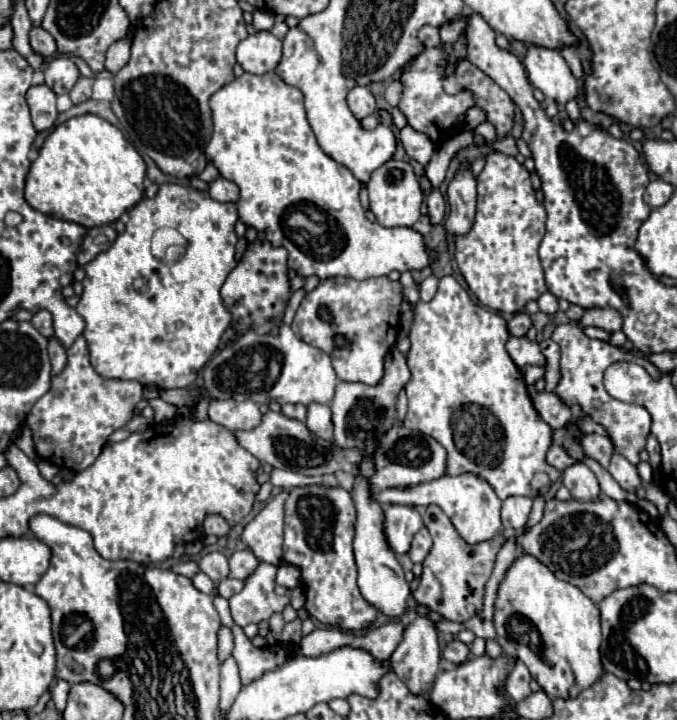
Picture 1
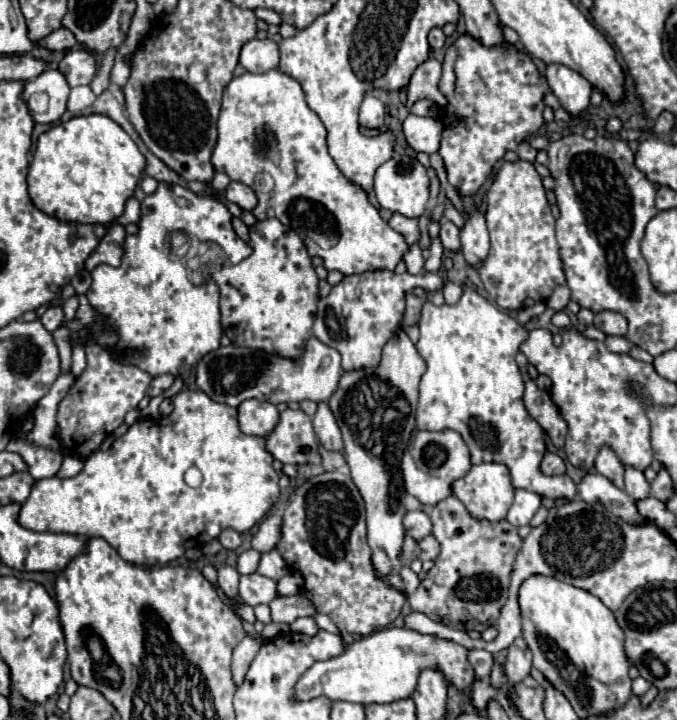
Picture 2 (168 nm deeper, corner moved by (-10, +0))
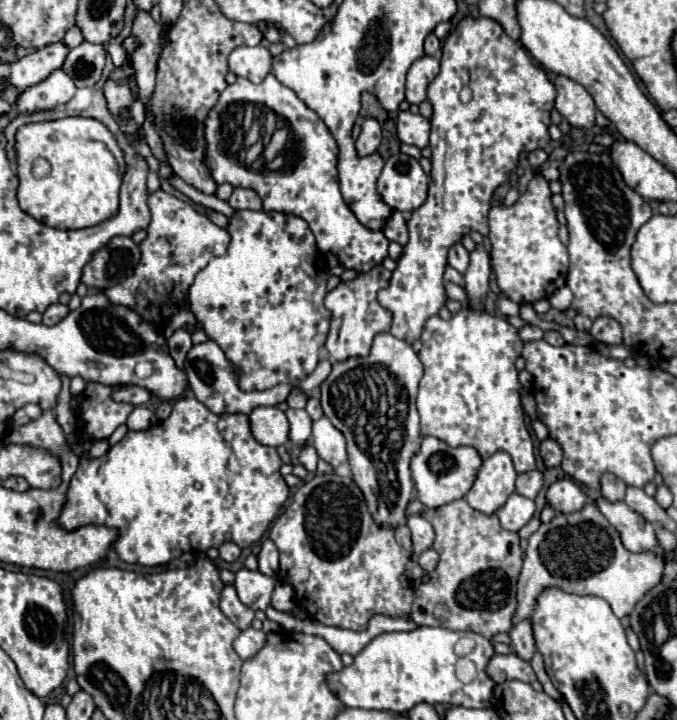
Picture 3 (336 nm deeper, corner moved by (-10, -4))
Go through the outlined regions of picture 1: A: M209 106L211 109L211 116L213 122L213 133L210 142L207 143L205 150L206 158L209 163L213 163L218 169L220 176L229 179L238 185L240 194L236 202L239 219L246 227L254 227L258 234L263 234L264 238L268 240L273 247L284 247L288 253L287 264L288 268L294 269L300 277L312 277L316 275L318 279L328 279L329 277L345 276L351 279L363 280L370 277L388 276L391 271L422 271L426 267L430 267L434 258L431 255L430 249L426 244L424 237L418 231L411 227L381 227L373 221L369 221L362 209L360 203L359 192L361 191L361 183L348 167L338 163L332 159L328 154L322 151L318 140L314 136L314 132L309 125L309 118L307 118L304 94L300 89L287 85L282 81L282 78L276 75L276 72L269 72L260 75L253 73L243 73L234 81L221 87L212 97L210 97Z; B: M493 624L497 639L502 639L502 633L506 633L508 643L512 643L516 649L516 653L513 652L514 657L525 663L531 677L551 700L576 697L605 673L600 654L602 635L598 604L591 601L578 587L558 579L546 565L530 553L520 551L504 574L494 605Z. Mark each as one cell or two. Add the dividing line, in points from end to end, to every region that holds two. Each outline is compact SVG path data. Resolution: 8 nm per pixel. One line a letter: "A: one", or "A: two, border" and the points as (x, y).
A: one
B: one

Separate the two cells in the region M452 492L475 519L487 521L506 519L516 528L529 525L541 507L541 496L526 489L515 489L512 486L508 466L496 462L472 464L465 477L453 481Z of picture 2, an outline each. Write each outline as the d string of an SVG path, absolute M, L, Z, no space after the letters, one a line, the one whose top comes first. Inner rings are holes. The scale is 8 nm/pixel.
M496 462L472 464L472 468L468 470L465 477L453 481L452 492L462 501L472 517L487 521L505 519L515 496L515 488L512 486L508 466Z
M515 489L515 496L505 519L519 528L529 525L530 520L541 507L541 496L526 489Z

